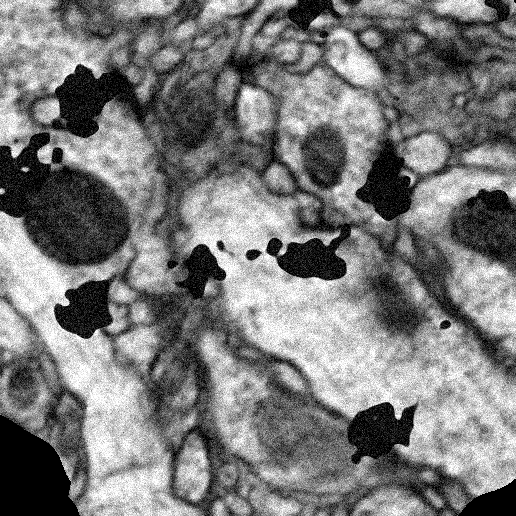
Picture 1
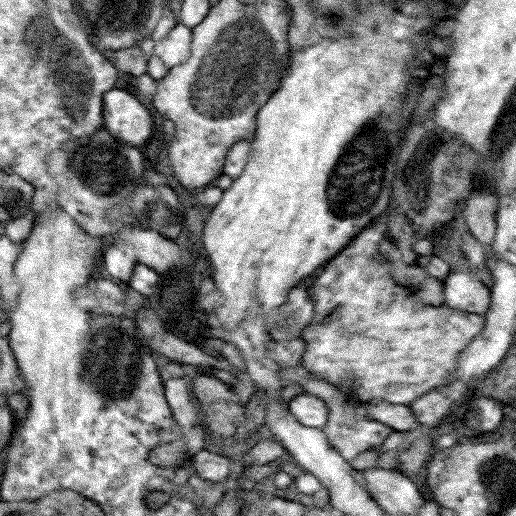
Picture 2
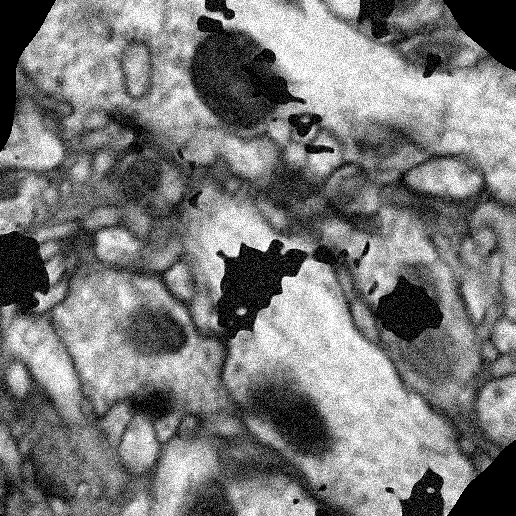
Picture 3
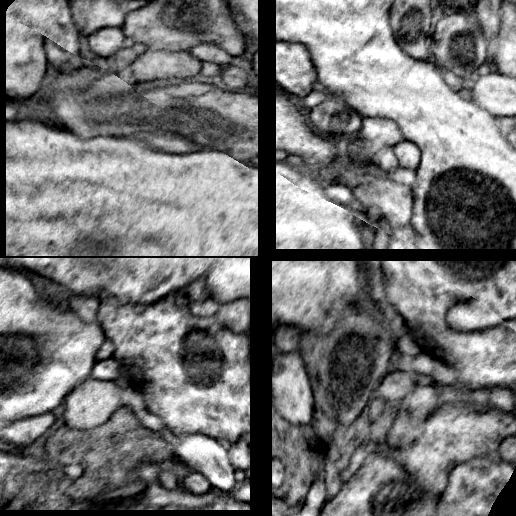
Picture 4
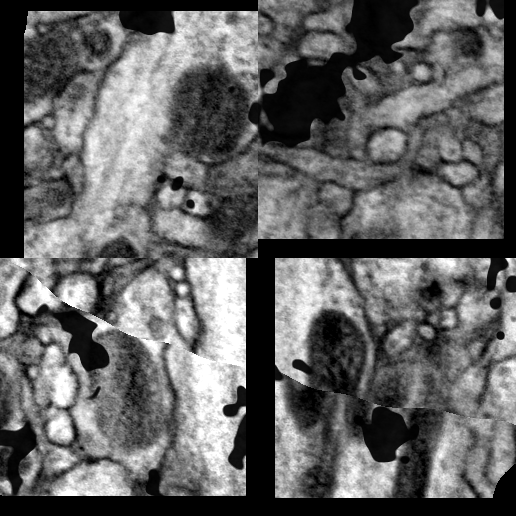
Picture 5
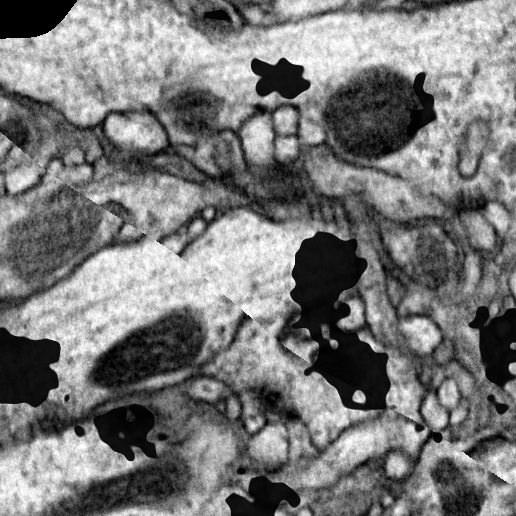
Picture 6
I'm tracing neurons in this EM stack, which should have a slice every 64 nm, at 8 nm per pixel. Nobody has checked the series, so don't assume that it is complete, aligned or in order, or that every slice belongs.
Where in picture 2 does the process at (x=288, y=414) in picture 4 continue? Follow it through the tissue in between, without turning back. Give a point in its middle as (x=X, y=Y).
(x=311, y=412)

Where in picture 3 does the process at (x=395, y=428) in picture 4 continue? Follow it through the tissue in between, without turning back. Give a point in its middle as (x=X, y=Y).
(x=94, y=140)

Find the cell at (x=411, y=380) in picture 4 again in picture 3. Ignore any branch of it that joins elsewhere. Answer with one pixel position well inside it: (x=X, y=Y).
(x=101, y=162)

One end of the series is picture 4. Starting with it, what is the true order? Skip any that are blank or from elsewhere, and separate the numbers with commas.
4, 1, 3, 6, 5, 2

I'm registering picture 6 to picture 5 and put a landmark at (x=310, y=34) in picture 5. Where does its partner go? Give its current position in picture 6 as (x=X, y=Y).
(x=483, y=212)

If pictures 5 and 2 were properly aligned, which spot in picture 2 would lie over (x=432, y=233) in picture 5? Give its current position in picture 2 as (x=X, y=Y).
(x=410, y=351)

